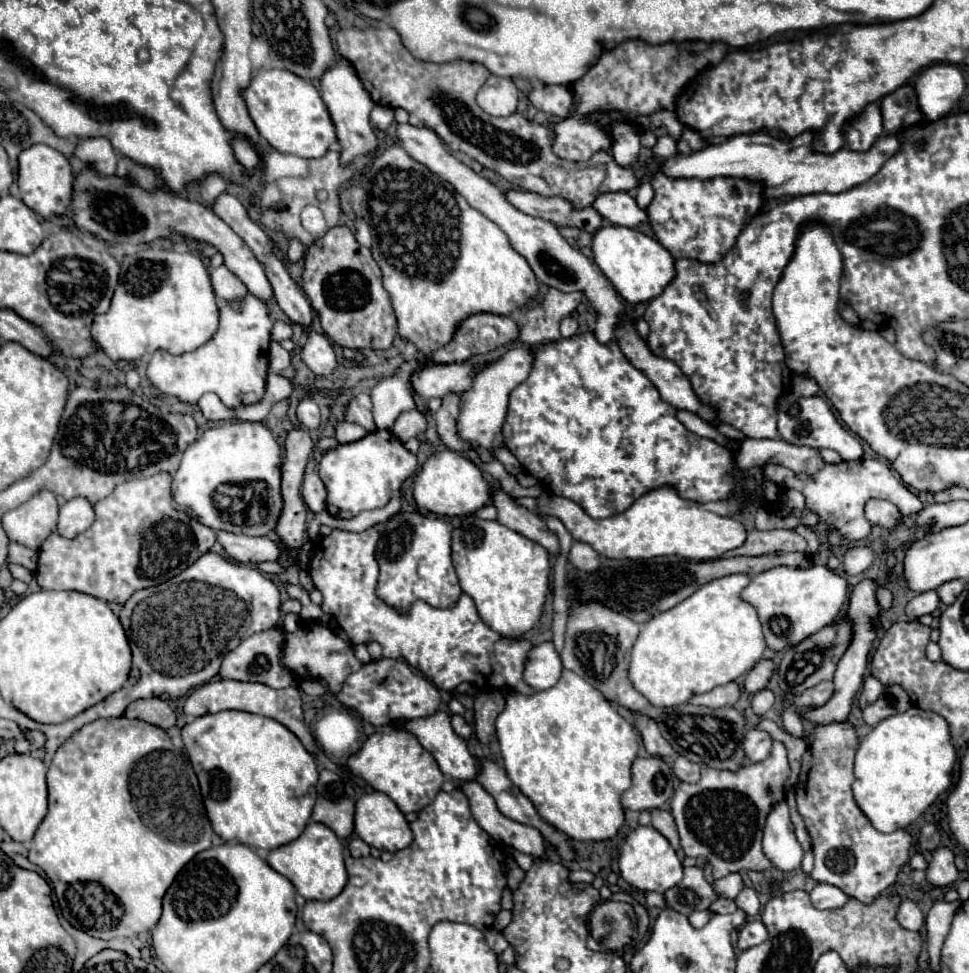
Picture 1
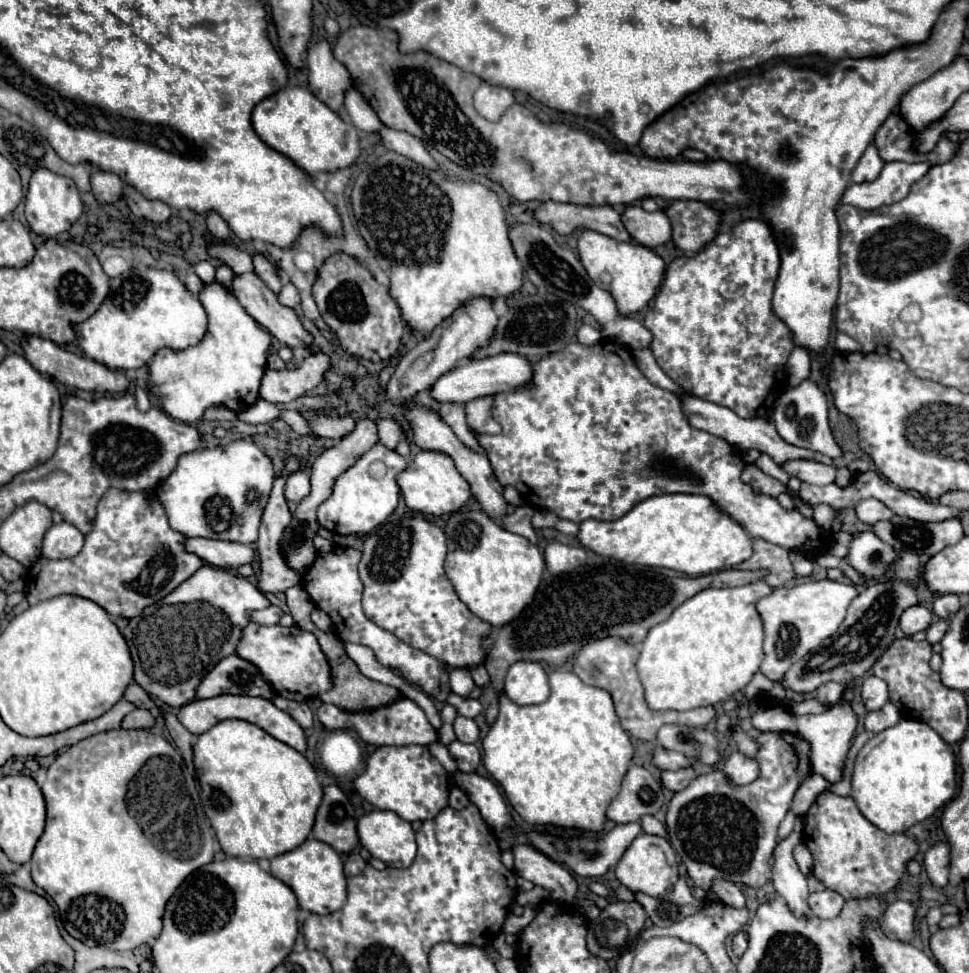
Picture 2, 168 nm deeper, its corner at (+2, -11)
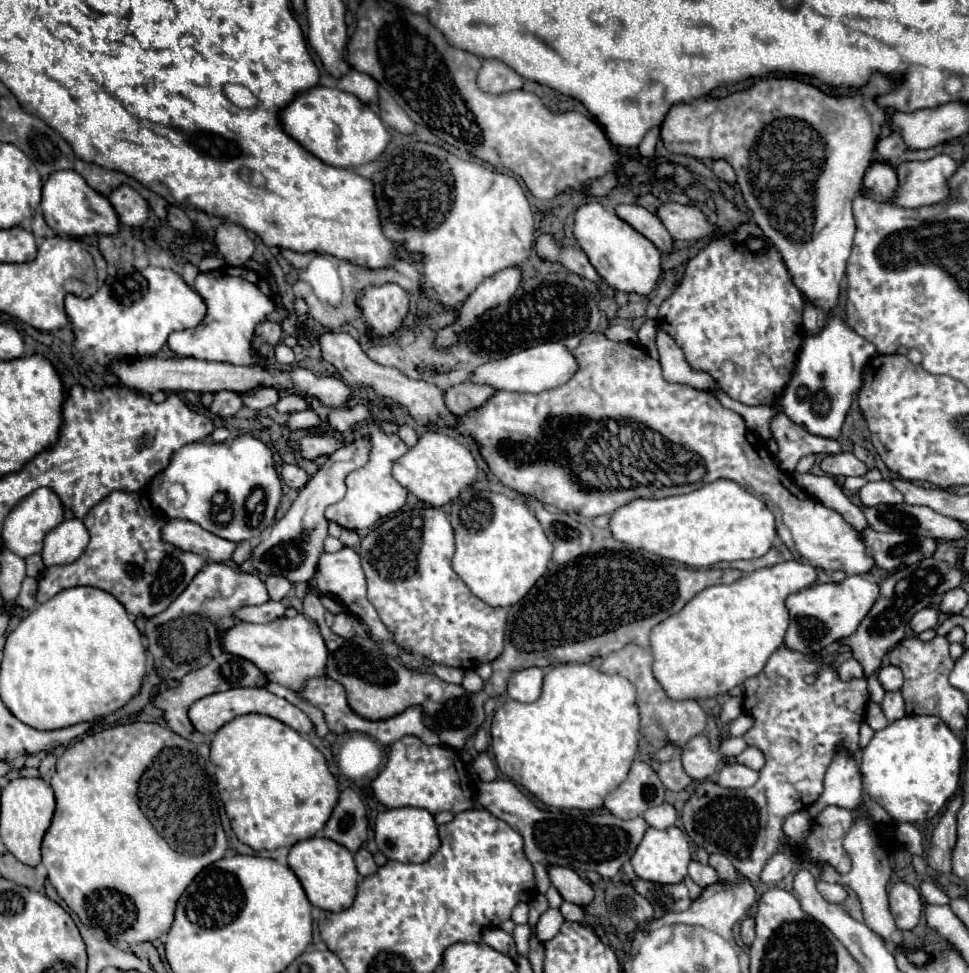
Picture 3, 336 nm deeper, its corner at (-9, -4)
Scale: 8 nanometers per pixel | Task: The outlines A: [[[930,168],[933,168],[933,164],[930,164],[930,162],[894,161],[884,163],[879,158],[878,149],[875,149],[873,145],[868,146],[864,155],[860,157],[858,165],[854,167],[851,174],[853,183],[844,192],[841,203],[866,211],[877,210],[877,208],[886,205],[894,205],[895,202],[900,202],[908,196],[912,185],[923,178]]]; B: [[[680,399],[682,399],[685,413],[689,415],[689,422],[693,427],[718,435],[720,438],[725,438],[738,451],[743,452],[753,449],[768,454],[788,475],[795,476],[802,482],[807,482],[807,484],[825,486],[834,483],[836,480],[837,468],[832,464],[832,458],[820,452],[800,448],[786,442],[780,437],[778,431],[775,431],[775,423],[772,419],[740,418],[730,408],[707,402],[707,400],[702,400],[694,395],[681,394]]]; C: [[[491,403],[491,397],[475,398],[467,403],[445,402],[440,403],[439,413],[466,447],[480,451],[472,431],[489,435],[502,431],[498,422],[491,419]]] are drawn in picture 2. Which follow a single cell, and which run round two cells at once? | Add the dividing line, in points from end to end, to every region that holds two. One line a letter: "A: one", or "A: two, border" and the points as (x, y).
A: two, border (884, 163), (877, 176), (871, 181), (853, 183)
B: two, border (831, 463), (822, 463), (814, 459), (792, 459), (786, 461), (781, 466)
C: two, border (465, 403), (465, 419), (471, 431)

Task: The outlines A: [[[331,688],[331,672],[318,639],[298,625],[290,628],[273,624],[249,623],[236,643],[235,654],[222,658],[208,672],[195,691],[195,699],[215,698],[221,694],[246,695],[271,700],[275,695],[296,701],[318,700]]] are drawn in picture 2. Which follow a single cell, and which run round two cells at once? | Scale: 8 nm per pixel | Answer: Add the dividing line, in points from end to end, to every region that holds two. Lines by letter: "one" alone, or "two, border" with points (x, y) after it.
A: two, border (235, 652), (239, 657), (249, 661), (258, 670), (261, 677), (275, 694)

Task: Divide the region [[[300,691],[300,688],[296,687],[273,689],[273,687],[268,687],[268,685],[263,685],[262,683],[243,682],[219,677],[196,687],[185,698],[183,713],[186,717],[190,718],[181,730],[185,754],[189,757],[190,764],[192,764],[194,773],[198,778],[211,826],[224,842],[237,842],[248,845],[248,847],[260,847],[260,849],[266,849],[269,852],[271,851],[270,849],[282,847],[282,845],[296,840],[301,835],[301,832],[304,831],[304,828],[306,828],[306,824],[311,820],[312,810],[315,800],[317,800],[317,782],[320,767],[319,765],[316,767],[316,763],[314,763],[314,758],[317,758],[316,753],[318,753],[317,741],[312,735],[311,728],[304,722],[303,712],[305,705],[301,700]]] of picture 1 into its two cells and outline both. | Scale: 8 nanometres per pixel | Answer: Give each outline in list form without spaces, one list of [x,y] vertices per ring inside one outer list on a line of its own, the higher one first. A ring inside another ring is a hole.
[[[219,677],[192,690],[185,698],[183,713],[190,719],[227,710],[246,711],[247,713],[270,717],[270,719],[275,719],[275,721],[279,721],[279,723],[288,727],[288,730],[300,739],[306,751],[316,755],[318,753],[317,741],[312,735],[311,728],[304,722],[305,705],[301,700],[300,691],[300,688],[296,687],[273,689],[273,687],[268,687],[268,685],[262,683],[243,682]]]
[[[227,710],[188,719],[181,733],[185,754],[198,778],[208,819],[224,842],[260,847],[269,852],[301,835],[311,820],[317,800],[320,767],[314,763],[316,755],[306,751],[300,739],[288,727],[270,717]]]

